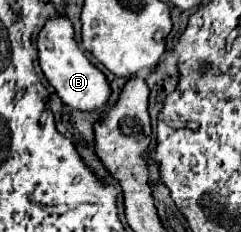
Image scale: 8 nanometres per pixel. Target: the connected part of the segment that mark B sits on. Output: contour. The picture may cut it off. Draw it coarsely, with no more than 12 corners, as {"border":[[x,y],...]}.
{"border":[[68,18],[38,34],[40,68],[74,110],[108,104],[106,76],[84,56]]}

